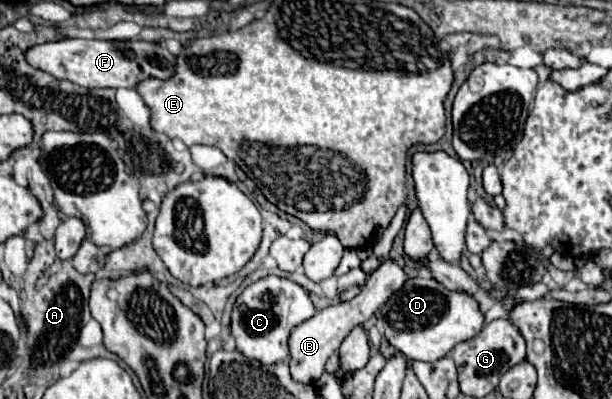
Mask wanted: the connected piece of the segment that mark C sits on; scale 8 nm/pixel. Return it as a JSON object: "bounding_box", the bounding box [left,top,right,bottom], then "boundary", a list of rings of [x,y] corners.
{"bounding_box":[231,275,315,365],"boundary":[[[267,275],[243,289],[237,297],[233,313],[231,313],[231,335],[235,337],[237,351],[249,359],[255,359],[263,365],[279,363],[289,357],[287,339],[293,327],[311,319],[315,315],[315,307],[307,295],[307,291],[291,279],[281,279],[275,275]]]}

